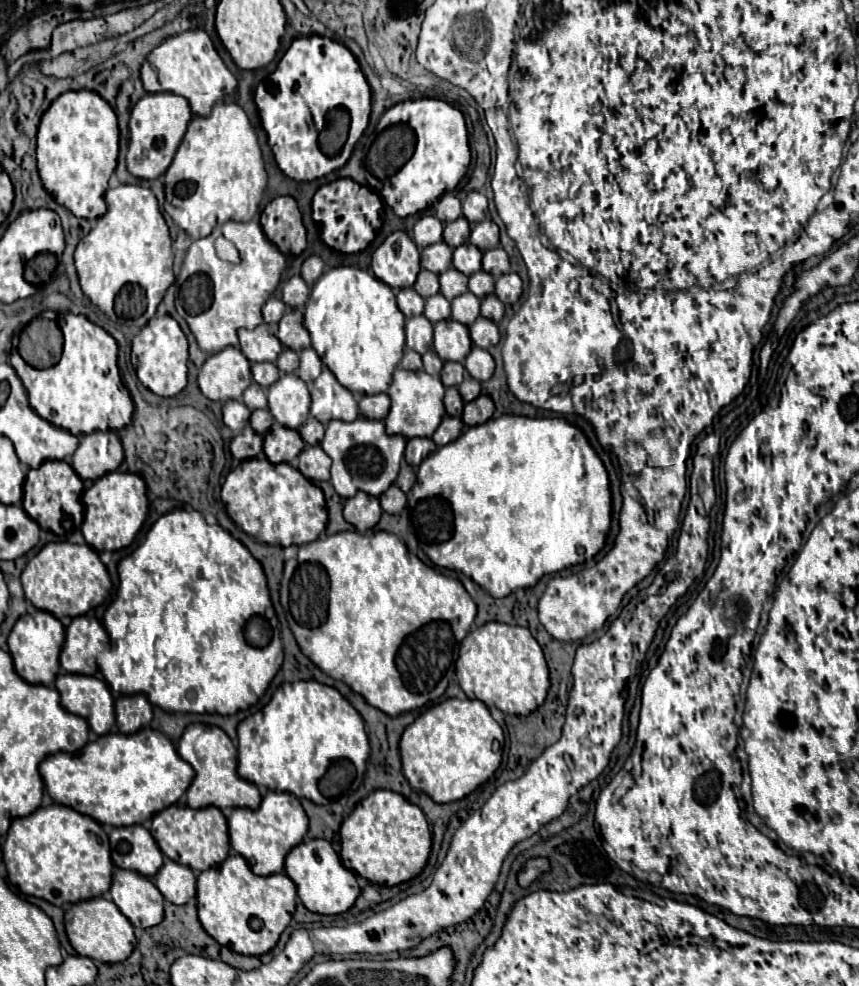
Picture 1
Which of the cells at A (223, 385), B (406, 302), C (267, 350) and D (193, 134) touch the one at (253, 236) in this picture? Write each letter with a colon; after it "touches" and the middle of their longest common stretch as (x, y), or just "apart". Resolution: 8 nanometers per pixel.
A: touches (222, 349)
B: apart
C: touches (247, 328)
D: touches (224, 223)

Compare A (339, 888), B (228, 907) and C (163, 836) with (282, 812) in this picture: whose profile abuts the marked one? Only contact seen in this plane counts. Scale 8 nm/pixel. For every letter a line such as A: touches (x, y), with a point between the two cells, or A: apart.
A: touches (289, 851)
B: touches (250, 867)
C: touches (228, 833)

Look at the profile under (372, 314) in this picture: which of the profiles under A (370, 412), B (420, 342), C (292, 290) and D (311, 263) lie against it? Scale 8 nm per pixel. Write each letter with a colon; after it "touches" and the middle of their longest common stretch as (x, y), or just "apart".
A: touches (371, 395)
B: touches (404, 333)
C: touches (307, 299)
D: touches (317, 279)

